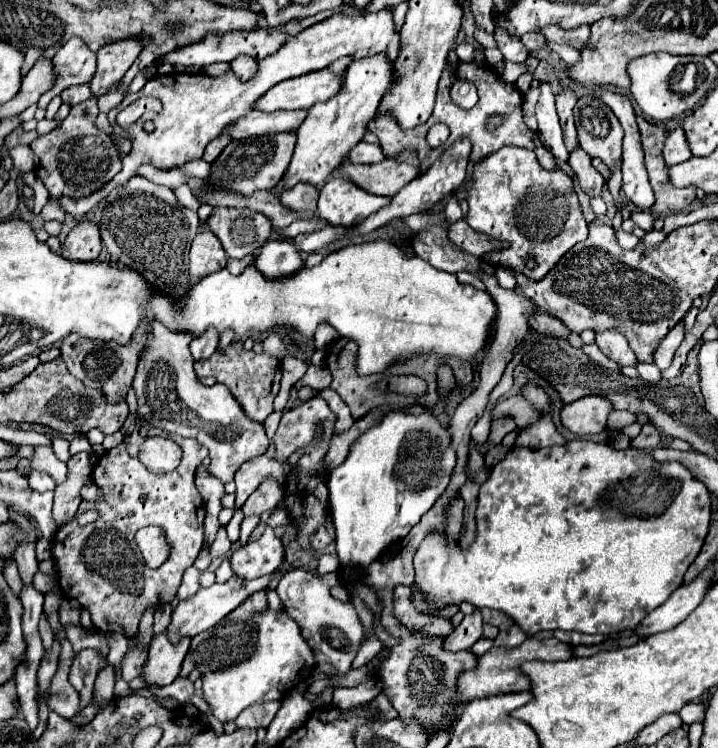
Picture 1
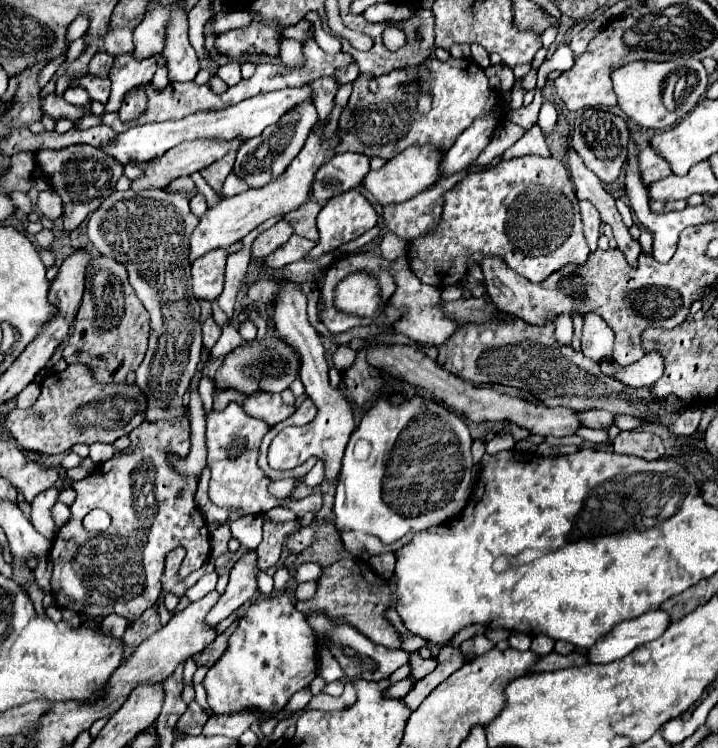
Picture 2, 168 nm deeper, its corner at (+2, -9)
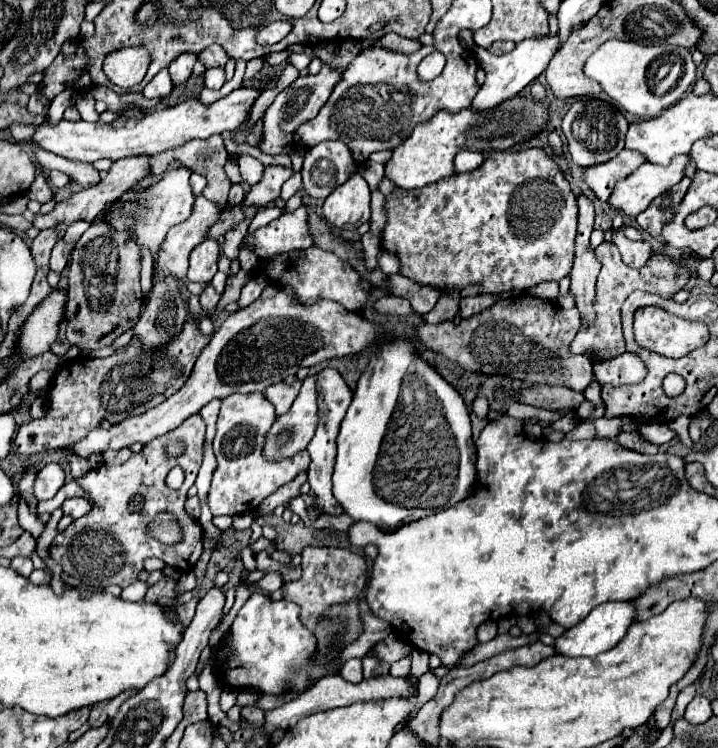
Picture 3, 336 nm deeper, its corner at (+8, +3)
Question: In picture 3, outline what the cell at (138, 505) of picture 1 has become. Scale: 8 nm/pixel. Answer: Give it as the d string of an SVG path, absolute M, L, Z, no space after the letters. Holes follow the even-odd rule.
M193 414L173 432L145 444L145 448L139 454L133 454L125 464L121 466L103 464L95 470L89 470L85 476L77 478L81 488L101 506L93 506L89 514L73 520L73 524L67 530L55 536L49 548L51 558L63 566L63 572L83 580L89 586L117 584L125 588L137 580L137 574L143 570L143 560L151 556L163 560L165 564L173 568L189 570L201 556L203 530L185 512L183 504L187 498L187 490L193 486L197 472L201 468L203 440L205 440L205 422L199 414ZM177 438L183 438L183 442L187 444L187 450L181 458L167 458L163 448L167 442ZM173 466L179 466L185 472L185 482L179 490L171 490L165 484L165 478ZM163 510L173 512L177 520L181 522L181 528L185 534L181 544L165 546L159 540L145 536L147 522L153 520Z

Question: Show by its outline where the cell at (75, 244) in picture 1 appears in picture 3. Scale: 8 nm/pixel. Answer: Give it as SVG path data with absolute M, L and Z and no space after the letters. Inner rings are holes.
M55 290L53 296L33 316L29 316L29 324L25 324L25 332L21 332L21 348L25 352L33 352L33 356L47 352L51 344L57 340L59 322L63 318L65 292Z

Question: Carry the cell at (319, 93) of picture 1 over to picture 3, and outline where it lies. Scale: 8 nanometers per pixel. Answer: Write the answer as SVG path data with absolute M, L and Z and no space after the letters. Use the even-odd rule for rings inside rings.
M241 86L233 90L229 96L219 98L211 106L201 104L197 98L189 98L177 106L171 108L157 108L151 110L143 116L143 120L137 118L125 118L121 116L113 124L97 122L67 122L61 120L59 124L41 124L37 126L35 134L31 136L31 142L47 152L53 152L57 156L63 156L67 160L79 160L79 162L89 162L93 164L99 158L109 158L109 160L121 160L127 156L137 156L137 154L157 154L169 148L177 148L185 144L185 140L195 140L195 138L209 138L213 134L223 134L235 130L247 116L247 110L253 106L253 102L259 98L261 88L255 86Z

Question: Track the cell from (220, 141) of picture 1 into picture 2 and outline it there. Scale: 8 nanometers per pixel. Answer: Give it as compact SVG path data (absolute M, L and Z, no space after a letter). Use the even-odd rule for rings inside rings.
M229 152L227 156L223 156L221 160L217 160L215 164L207 166L201 170L201 176L207 180L207 184L217 192L221 194L221 186L223 186L223 180L229 176L231 168L233 168L233 162L235 162L235 154Z

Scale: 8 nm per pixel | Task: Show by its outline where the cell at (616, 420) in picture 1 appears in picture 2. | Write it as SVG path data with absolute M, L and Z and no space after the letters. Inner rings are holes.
M589 410L579 414L579 418L583 420L583 426L599 428L599 430L609 430L615 424L615 416L605 410Z

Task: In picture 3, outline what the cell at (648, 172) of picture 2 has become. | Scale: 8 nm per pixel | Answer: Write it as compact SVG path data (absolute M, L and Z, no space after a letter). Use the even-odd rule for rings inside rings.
M621 150L613 160L589 166L583 174L583 180L599 200L607 200L615 188L615 182L635 172L643 162L645 158L639 152Z

